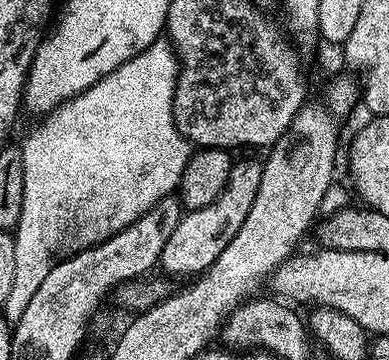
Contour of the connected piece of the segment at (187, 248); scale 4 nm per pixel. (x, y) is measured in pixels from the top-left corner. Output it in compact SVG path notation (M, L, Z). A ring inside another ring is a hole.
M235 160L232 171L228 175L228 183L216 200L208 203L208 207L183 212L176 231L172 231L168 243L164 243L160 262L161 272L171 278L190 276L193 278L195 275L205 273L207 267L218 258L220 251L224 251L224 247L232 243L232 235L240 231L240 223L244 223L248 211L252 211L252 199L256 199L256 191L260 188L261 174L261 160Z

